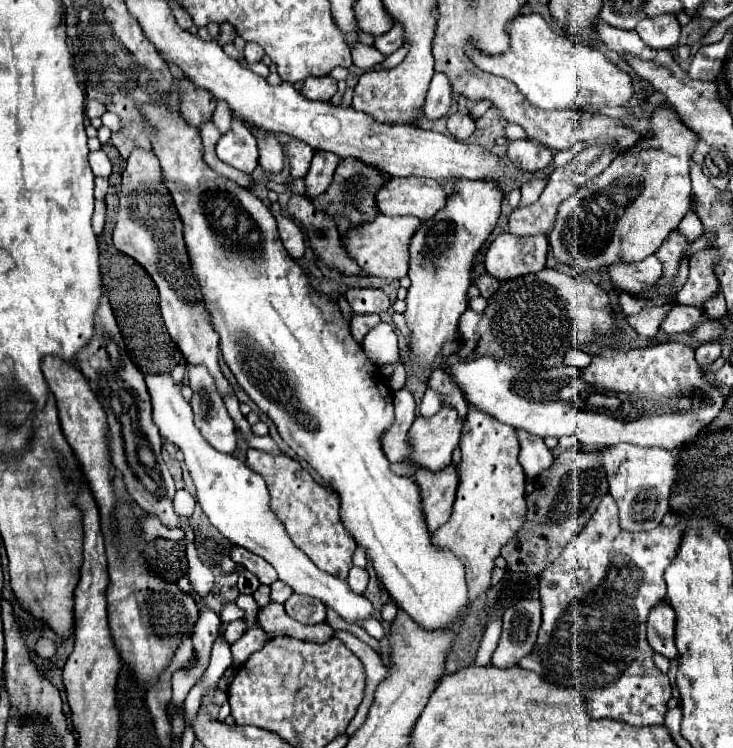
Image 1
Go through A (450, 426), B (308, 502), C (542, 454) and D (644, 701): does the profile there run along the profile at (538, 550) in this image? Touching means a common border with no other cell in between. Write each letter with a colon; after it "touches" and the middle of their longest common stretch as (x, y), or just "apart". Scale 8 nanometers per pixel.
A: apart
B: apart
C: touches (547, 468)
D: touches (575, 534)

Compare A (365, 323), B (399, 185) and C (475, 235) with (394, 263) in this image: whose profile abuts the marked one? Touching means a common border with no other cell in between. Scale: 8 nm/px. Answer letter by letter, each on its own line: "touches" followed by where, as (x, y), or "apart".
A: apart
B: touches (402, 215)
C: touches (408, 249)

